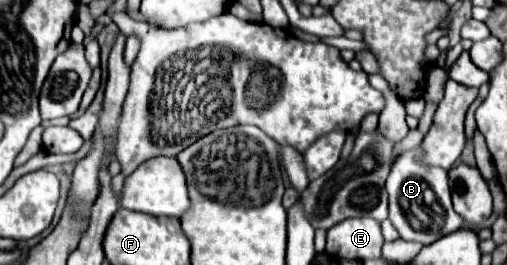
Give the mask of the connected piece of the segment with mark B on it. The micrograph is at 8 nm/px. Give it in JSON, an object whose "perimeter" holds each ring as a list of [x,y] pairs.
{"perimeter":[[[411,148],[397,156],[391,174],[387,178],[389,192],[389,220],[397,228],[403,240],[415,240],[421,244],[431,244],[445,234],[461,228],[461,216],[455,214],[451,206],[449,176],[447,170],[439,166],[429,166],[421,162],[423,148]]]}

